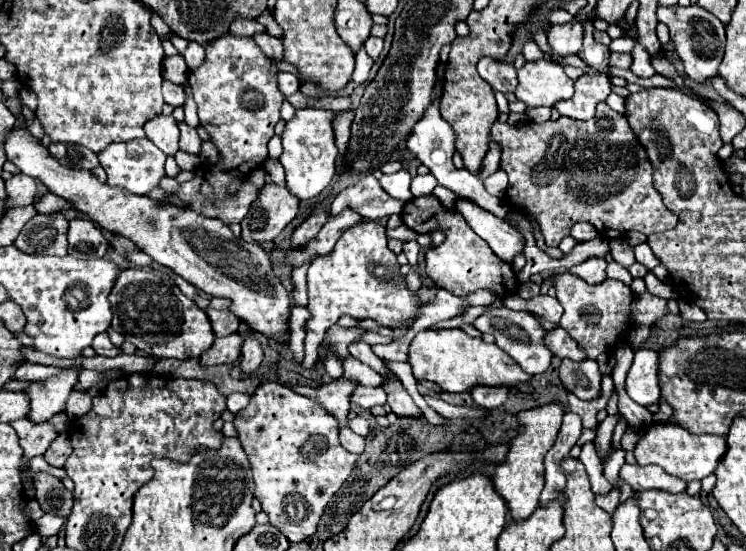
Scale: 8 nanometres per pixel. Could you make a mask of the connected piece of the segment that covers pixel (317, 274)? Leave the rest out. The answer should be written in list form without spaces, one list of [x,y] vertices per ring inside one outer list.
[[[360,221],[356,227],[344,231],[330,255],[316,257],[308,269],[308,297],[310,319],[306,321],[306,357],[304,367],[310,369],[318,359],[318,345],[324,333],[338,321],[340,315],[352,315],[354,319],[374,319],[390,329],[402,327],[416,317],[420,307],[418,295],[412,295],[406,287],[406,279],[400,275],[396,255],[388,249],[384,227],[378,221]]]

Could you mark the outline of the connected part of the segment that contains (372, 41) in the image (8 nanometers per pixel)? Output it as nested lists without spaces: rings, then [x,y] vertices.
[[[370,37],[370,39],[368,39],[368,43],[364,45],[364,49],[366,49],[366,53],[376,61],[376,59],[378,59],[378,55],[382,53],[382,45],[384,45],[384,41],[382,41],[382,39]]]

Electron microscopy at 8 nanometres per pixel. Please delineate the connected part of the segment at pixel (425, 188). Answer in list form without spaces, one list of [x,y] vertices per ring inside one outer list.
[[[428,173],[428,175],[416,175],[416,177],[412,179],[410,191],[412,191],[414,197],[420,197],[420,195],[432,193],[432,189],[434,189],[436,185],[438,185],[438,181],[436,181],[436,177],[434,177],[432,173]]]

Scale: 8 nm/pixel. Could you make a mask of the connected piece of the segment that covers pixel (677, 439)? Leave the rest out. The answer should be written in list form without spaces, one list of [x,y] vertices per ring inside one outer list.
[[[652,425],[646,429],[646,433],[640,437],[634,455],[640,465],[660,465],[670,475],[680,477],[682,481],[694,481],[704,479],[710,473],[714,473],[718,461],[722,459],[726,451],[726,439],[718,435],[688,435],[682,427],[676,425]]]

